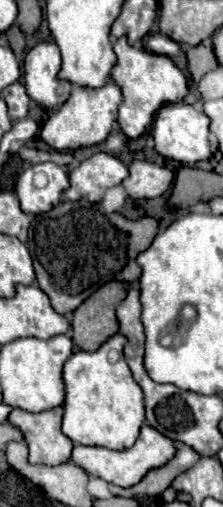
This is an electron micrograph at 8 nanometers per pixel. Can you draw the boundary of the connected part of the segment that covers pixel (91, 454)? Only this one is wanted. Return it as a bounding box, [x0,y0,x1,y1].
[71,424,177,488]

